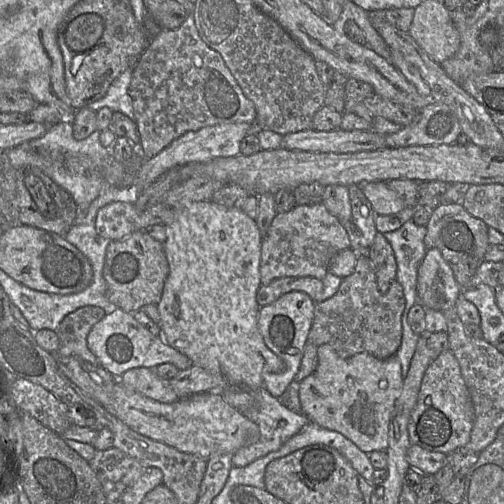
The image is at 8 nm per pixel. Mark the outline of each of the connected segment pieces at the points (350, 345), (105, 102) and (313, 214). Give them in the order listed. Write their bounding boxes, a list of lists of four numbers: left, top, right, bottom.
[[294,255,405,383],[89,66,135,122],[260,203,351,285]]

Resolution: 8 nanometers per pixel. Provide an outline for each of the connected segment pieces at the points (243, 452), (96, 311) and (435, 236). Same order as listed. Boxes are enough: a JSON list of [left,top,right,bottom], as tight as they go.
[[232,387,310,467],[56,306,105,367],[424,202,490,265]]

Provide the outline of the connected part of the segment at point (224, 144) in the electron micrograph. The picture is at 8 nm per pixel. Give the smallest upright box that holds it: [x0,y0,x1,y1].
[126,122,253,203]

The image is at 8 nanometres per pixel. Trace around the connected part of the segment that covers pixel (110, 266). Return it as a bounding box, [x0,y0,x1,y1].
[103,231,169,312]

